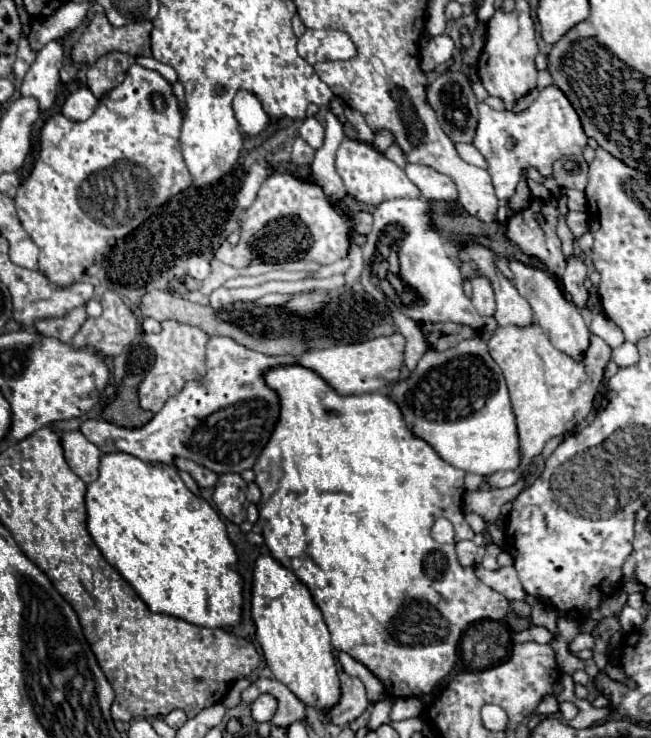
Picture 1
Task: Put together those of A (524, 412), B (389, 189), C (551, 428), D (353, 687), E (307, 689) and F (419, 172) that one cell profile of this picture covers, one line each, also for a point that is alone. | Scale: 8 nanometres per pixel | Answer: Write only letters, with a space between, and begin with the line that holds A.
A C
B
D
E
F

